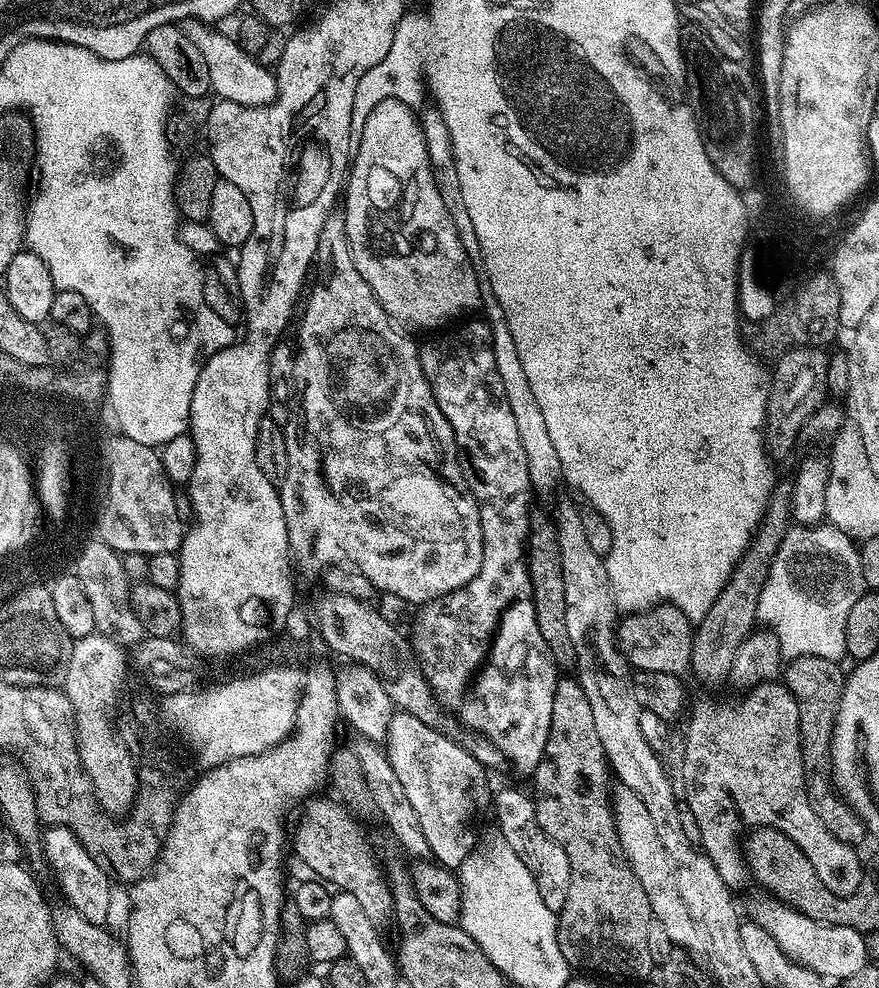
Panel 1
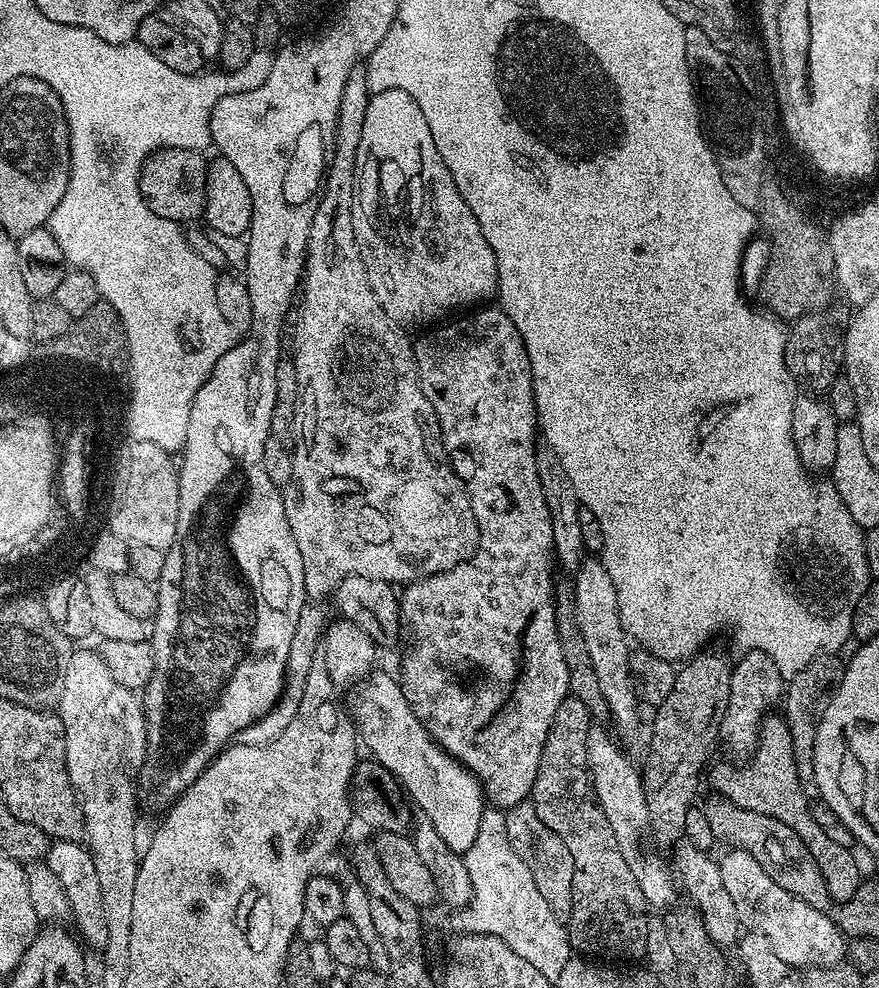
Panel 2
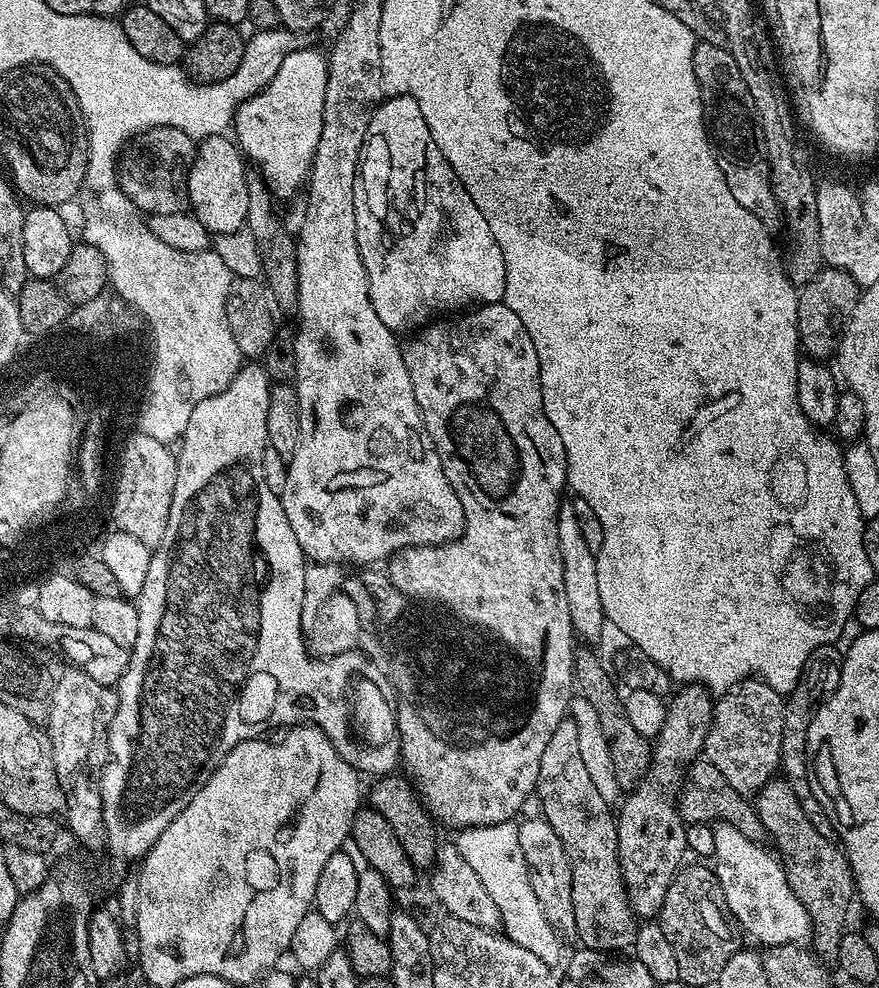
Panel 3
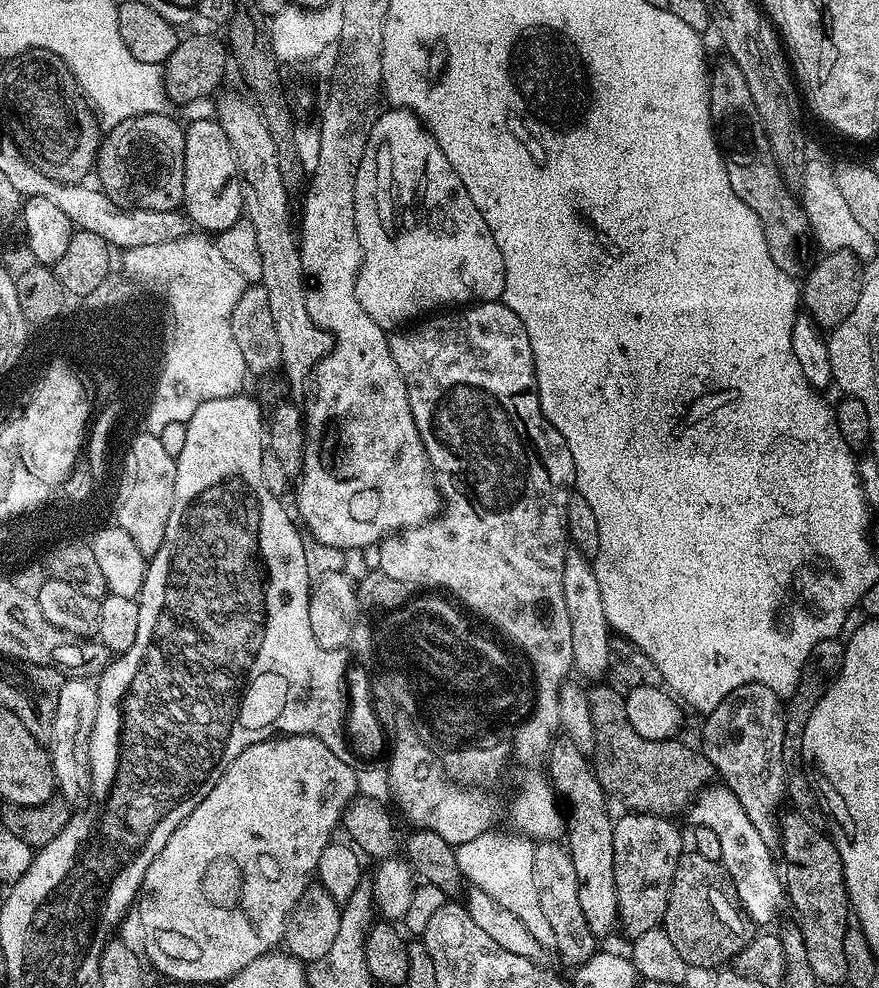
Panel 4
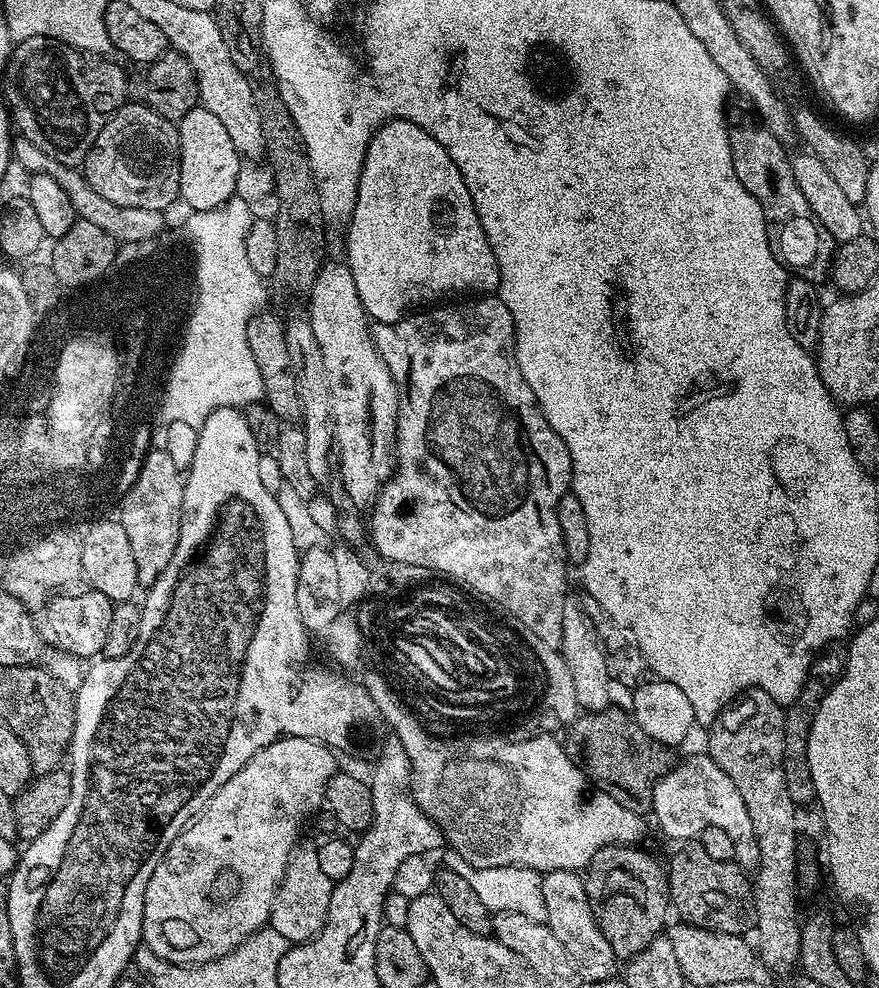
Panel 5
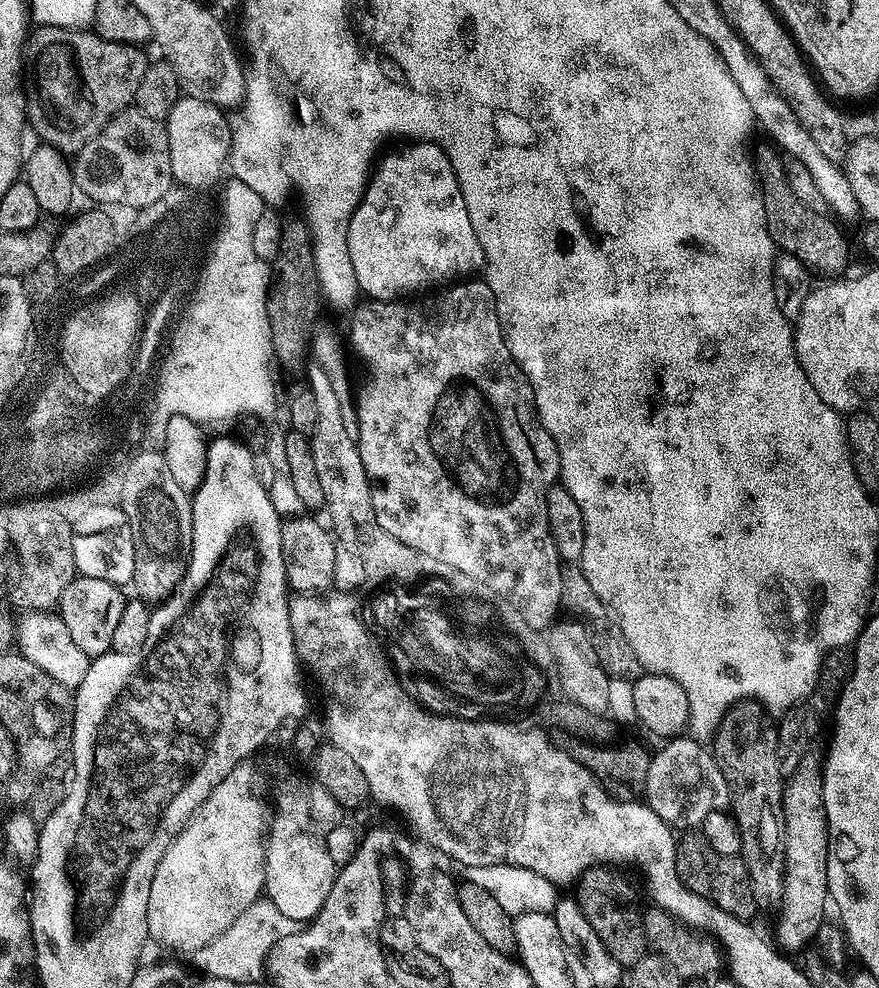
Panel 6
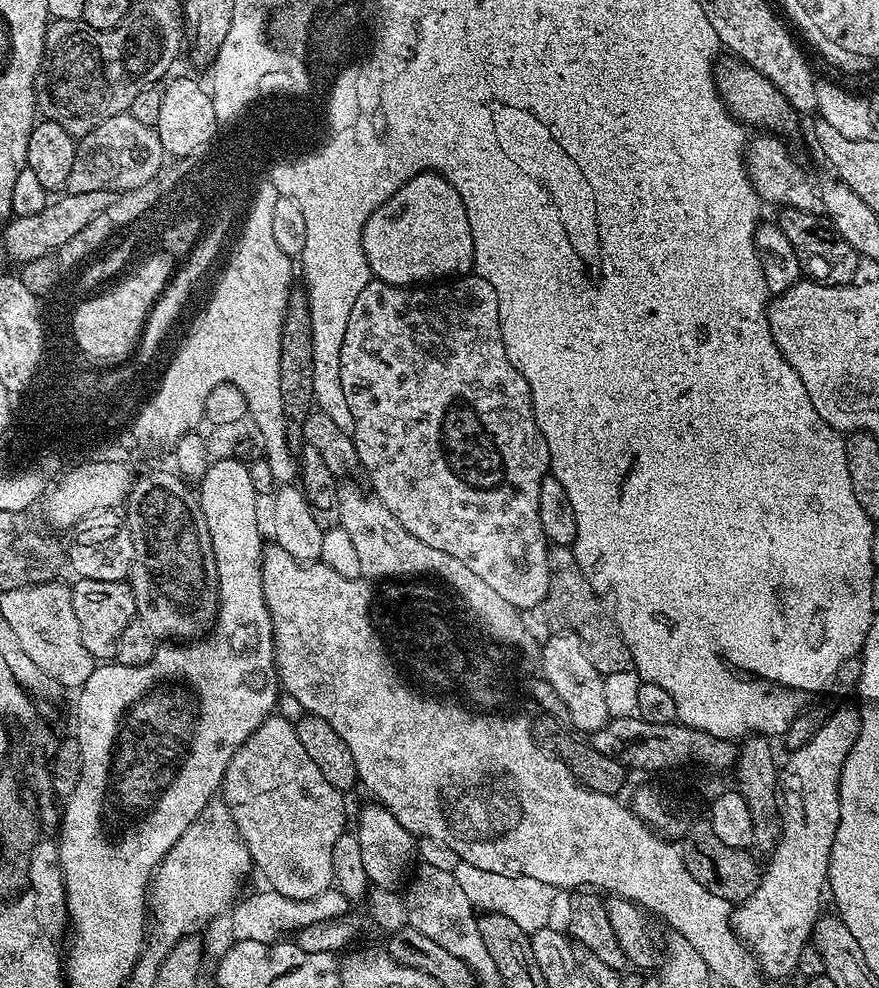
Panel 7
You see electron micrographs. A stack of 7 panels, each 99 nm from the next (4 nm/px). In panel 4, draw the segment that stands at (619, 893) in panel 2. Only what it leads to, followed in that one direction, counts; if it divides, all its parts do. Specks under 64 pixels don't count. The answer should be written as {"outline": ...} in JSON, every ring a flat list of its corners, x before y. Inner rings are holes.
{"outline":[[560,738,551,745,546,756,546,770,557,793,563,799,565,796,572,803,572,818,568,822,566,849,573,860,577,875,579,905,582,906,583,915,589,923,590,930,597,938,604,938,604,935,612,927,615,929,618,924,616,914,618,894,616,893,616,883,614,882,614,834,612,833,614,820,613,817,608,817,609,797,596,780,596,773,592,770,589,757,582,750,578,750,578,746,574,746,572,740]]}

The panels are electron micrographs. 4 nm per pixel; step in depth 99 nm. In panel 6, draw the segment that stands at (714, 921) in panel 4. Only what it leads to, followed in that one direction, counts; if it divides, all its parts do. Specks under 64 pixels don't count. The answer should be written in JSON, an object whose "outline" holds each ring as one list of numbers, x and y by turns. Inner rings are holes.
{"outline":[[688,830,679,837,676,846,676,869,684,885,694,890,694,894,706,898,711,904,717,904,738,919,751,921,752,915,758,912,744,861,739,856,718,854,718,850,714,850,714,846,706,842,703,831]]}

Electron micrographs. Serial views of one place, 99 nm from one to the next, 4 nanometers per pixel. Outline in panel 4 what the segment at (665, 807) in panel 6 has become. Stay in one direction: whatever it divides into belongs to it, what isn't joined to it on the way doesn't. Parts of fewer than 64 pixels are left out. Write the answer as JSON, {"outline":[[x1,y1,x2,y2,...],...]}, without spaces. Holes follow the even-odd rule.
{"outline":[[708,786,704,788,702,792,694,800,692,800,690,807,687,809,686,815,693,821,691,822,695,827,698,828,709,828,714,830,714,834,718,834,718,842,722,846,722,858,720,863,724,865,724,869,728,872,728,877,732,879,732,885,736,888,736,898,740,901,740,906,743,908,745,915,750,917,757,926,764,926,768,924,772,919,775,918,776,914,779,912,780,907,786,904,786,893,784,890,784,881,782,879,781,873,778,871,778,864,776,868,776,860,774,857,773,849,766,846,766,842,762,842,762,834,758,834,758,830,754,830,754,822,750,822,750,818,746,818,746,810,742,810,742,806,738,802,738,798,734,798,734,794,729,788,723,786]]}

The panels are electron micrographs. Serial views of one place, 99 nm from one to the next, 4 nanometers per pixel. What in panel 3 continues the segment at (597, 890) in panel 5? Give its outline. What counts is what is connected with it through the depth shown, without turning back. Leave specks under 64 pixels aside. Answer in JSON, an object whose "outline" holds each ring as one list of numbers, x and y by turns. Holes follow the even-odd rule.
{"outline":[[685,684,679,690,681,692,676,697,673,695,667,701,665,721,654,737,652,761,646,774,627,793,628,801,626,796,616,816,624,889,633,912,640,918,659,917,662,902,666,902,666,890,685,863,684,856,688,852,686,821,680,815,678,793,688,769,703,753,704,739,712,725,714,700,708,689,702,684]]}

